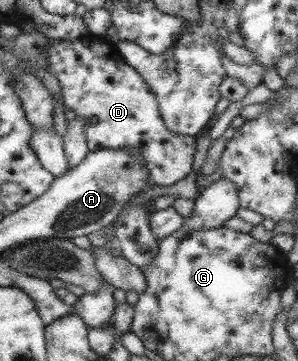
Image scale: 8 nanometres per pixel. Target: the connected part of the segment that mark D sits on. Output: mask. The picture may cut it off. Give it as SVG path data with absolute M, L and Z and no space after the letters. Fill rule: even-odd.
M92 34L70 41L48 40L48 45L44 47L44 58L45 70L59 82L64 108L72 111L78 120L84 122L87 147L90 151L103 148L135 148L143 157L143 167L150 172L149 182L152 186L170 186L191 173L195 137L174 134L164 128L164 123L158 115L155 94L133 68L122 62L114 45Z

